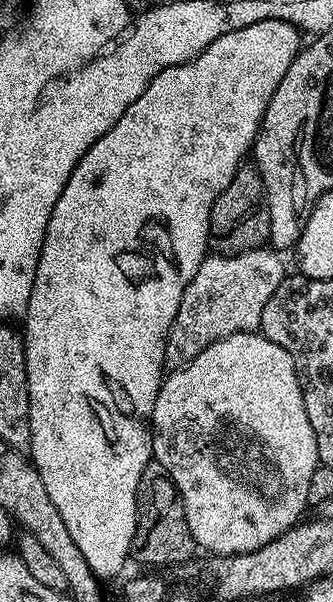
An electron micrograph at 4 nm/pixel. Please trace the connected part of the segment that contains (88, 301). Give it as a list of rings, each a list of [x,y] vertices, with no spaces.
[[[262,19],[258,23],[250,23],[250,27],[238,27],[238,31],[230,31],[226,35],[214,39],[214,43],[210,43],[210,47],[206,47],[194,59],[190,59],[186,63],[175,65],[174,67],[166,67],[166,71],[162,71],[158,74],[158,76],[148,84],[146,91],[142,91],[142,95],[138,95],[138,99],[134,99],[134,103],[130,103],[130,107],[126,107],[126,111],[114,123],[114,127],[110,127],[110,131],[106,131],[106,135],[102,135],[97,139],[86,151],[86,155],[82,155],[82,159],[74,167],[74,171],[70,175],[70,179],[66,183],[62,195],[58,195],[58,203],[54,203],[54,211],[50,211],[50,223],[46,227],[46,235],[44,236],[44,242],[40,248],[40,258],[38,259],[36,274],[34,275],[34,287],[30,291],[28,309],[25,311],[22,318],[22,336],[24,339],[24,354],[26,355],[26,375],[28,376],[28,390],[30,391],[30,431],[32,432],[30,460],[32,464],[36,466],[38,475],[42,475],[42,484],[45,485],[46,491],[50,495],[50,500],[54,503],[54,507],[58,507],[58,515],[62,515],[62,523],[66,523],[66,531],[70,531],[70,539],[74,539],[74,544],[78,547],[78,551],[82,551],[82,559],[86,559],[86,563],[90,563],[90,571],[94,571],[94,575],[101,579],[118,576],[119,573],[123,571],[124,564],[129,564],[130,561],[132,540],[134,539],[134,531],[136,530],[136,492],[138,491],[138,479],[142,479],[142,471],[146,471],[149,461],[153,460],[150,422],[152,412],[154,411],[154,403],[158,399],[160,383],[166,376],[166,366],[164,363],[166,339],[168,338],[170,327],[178,315],[178,307],[182,303],[182,295],[186,291],[190,279],[194,279],[198,267],[209,252],[208,220],[210,219],[210,207],[214,203],[214,199],[218,199],[218,195],[222,195],[222,191],[226,191],[226,186],[229,185],[230,179],[234,179],[234,171],[238,171],[238,167],[245,164],[246,158],[249,156],[250,150],[255,142],[256,134],[260,131],[262,119],[266,115],[266,107],[270,103],[274,91],[278,91],[278,83],[282,83],[282,75],[286,75],[286,71],[290,71],[290,63],[294,63],[294,59],[300,54],[302,48],[302,40],[300,41],[300,37],[302,38],[301,30],[297,29],[295,25],[291,25],[288,21]]]

